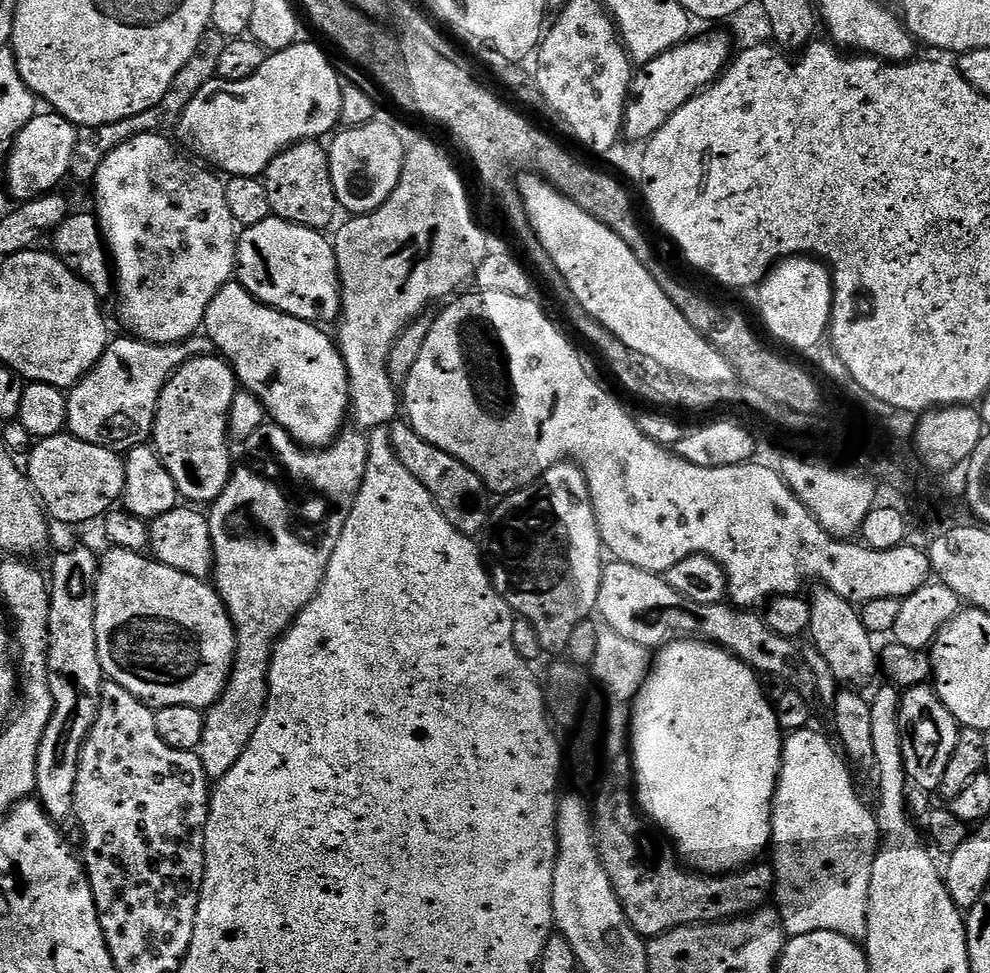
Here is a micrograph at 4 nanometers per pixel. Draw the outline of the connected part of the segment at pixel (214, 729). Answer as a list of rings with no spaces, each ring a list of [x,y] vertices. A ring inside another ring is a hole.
[[[265,422],[260,429],[250,434],[243,441],[244,461],[241,464],[239,461],[238,467],[228,480],[226,490],[222,490],[220,497],[213,500],[210,505],[207,517],[210,534],[212,535],[212,549],[214,550],[211,579],[214,581],[216,592],[222,598],[228,616],[232,619],[232,624],[236,628],[236,662],[228,676],[228,682],[224,686],[224,692],[220,695],[220,699],[211,708],[207,709],[204,718],[202,742],[198,749],[204,772],[210,778],[225,776],[231,770],[234,762],[238,762],[238,758],[242,758],[250,738],[254,738],[254,730],[258,730],[258,722],[262,722],[264,707],[268,704],[268,667],[272,665],[272,653],[276,651],[281,636],[296,621],[296,615],[318,594],[320,583],[323,582],[326,570],[330,566],[334,546],[338,546],[338,538],[342,538],[342,526],[346,526],[346,518],[350,518],[350,510],[358,498],[358,490],[364,481],[366,462],[368,461],[368,438],[369,433],[367,431],[359,432],[358,429],[348,426],[341,431],[339,437],[333,440],[327,448],[309,450],[297,444],[296,439],[286,429],[280,428],[275,422]]]

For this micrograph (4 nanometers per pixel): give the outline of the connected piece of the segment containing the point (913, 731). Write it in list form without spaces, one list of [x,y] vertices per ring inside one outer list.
[[[927,683],[914,685],[901,695],[900,737],[904,773],[915,787],[917,784],[922,791],[932,793],[939,789],[942,774],[946,774],[946,766],[950,763],[950,754],[954,754],[954,746],[958,746],[961,727],[954,714],[950,714],[950,710],[942,702],[935,687]]]

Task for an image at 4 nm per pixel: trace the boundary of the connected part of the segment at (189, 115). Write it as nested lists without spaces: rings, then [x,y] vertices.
[[[297,42],[286,50],[271,53],[268,60],[262,62],[262,70],[258,70],[258,74],[250,74],[250,78],[242,78],[242,82],[226,82],[219,78],[206,82],[206,86],[194,94],[190,106],[186,106],[180,115],[180,122],[174,129],[175,135],[180,135],[179,143],[189,153],[197,152],[192,154],[213,169],[221,173],[228,172],[229,177],[263,177],[264,171],[270,162],[274,162],[278,153],[304,140],[319,141],[324,138],[320,136],[327,137],[341,123],[342,76],[336,73],[335,66],[328,61],[327,54],[318,45],[304,43]]]

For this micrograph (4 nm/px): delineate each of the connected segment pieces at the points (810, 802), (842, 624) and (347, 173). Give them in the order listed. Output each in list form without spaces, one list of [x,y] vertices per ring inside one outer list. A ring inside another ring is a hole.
[[[809,726],[785,737],[779,782],[772,803],[771,847],[776,848],[774,907],[789,937],[837,932],[860,942],[868,935],[870,874],[880,846],[880,828],[876,825],[875,811],[860,801],[847,764],[831,742],[814,728]]]
[[[823,586],[813,587],[811,592],[811,647],[816,648],[822,658],[826,658],[830,670],[834,670],[834,678],[841,685],[858,686],[856,684],[870,683],[876,674],[878,676],[878,648],[872,645],[873,633],[866,630],[857,605]]]
[[[380,123],[364,124],[361,128],[344,128],[337,131],[331,137],[332,144],[327,145],[336,202],[348,214],[376,211],[382,202],[386,202],[386,198],[390,198],[400,181],[406,144],[400,141],[399,134],[390,125]]]

